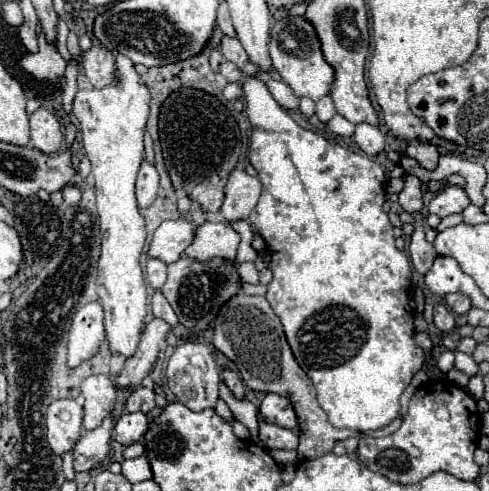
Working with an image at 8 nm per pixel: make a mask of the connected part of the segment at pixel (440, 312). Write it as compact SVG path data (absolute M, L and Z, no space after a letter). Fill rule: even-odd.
M435 304L433 312L435 312L435 326L437 326L441 332L451 332L451 330L455 328L455 316L453 316L451 310L447 310L447 306Z

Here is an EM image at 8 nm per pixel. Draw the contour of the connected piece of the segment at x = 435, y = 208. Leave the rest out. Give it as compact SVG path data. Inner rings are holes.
M447 186L443 188L439 194L435 194L435 198L429 202L429 212L437 214L439 218L445 218L449 214L455 212L463 212L467 206L471 204L467 192L459 186Z

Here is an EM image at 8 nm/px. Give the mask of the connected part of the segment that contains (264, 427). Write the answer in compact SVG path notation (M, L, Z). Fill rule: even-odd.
M257 414L259 420L259 438L267 448L287 448L287 450L297 450L299 436L295 430L281 428L277 424L269 424L261 414Z

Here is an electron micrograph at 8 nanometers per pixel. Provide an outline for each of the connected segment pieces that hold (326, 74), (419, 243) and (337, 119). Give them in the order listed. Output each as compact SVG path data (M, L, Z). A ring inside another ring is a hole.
M285 16L275 22L269 40L269 54L273 60L273 68L299 98L309 96L311 100L319 100L329 94L333 82L333 68L325 62L315 30L303 16Z
M413 222L415 224L415 232L411 236L411 244L409 244L409 254L411 254L411 262L415 266L415 270L419 274L425 274L429 272L429 268L433 266L433 260L437 258L437 252L433 248L433 244L429 244L425 240L425 230L419 222Z
M335 114L335 116L327 122L327 126L329 126L329 130L331 130L333 134L339 134L339 136L351 136L353 130L355 130L355 126L353 126L347 118L343 118L341 114Z

